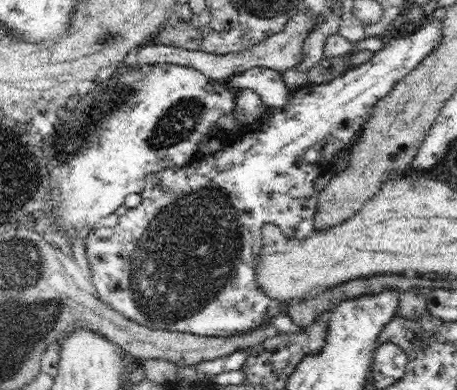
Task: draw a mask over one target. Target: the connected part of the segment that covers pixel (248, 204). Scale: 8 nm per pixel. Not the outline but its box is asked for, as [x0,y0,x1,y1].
[85,16,441,336]

